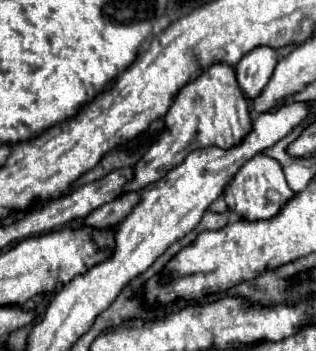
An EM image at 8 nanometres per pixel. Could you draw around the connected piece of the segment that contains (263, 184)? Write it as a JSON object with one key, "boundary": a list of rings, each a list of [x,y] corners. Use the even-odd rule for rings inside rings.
{"boundary":[[[255,154],[231,178],[231,182],[225,186],[223,196],[225,196],[227,206],[235,214],[243,216],[245,220],[267,220],[267,218],[273,218],[283,208],[283,204],[287,200],[293,198],[293,190],[289,188],[287,180],[285,180],[285,174],[283,174],[277,160],[273,160],[265,154]],[[269,194],[275,194],[275,198],[269,198]]]}

